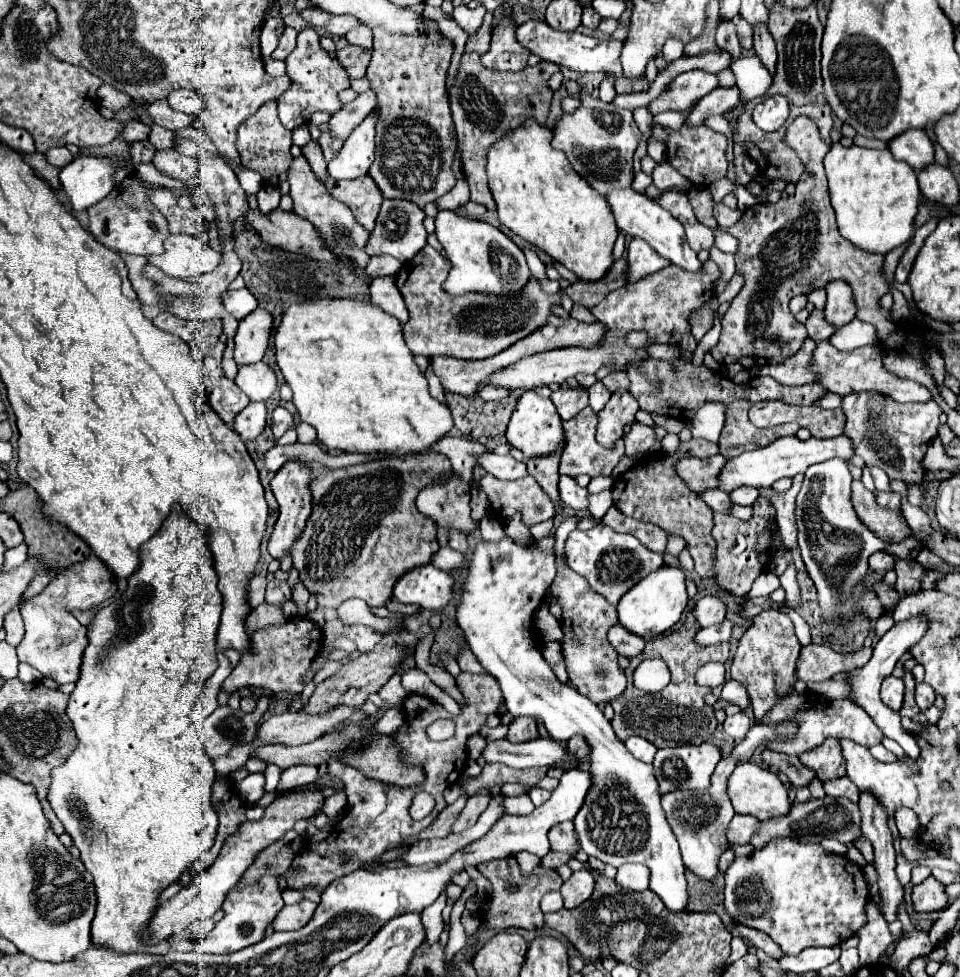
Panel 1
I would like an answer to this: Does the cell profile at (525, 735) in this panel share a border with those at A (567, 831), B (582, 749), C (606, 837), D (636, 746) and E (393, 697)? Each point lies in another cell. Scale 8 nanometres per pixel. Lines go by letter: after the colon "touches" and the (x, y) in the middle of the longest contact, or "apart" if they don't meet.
A: apart
B: apart
C: touches (526, 716)
D: apart
E: apart

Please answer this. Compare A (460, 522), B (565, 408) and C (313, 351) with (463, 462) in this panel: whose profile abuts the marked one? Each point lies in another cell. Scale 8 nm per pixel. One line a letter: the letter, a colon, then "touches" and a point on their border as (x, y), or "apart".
A: touches (461, 478)
B: apart
C: touches (437, 442)

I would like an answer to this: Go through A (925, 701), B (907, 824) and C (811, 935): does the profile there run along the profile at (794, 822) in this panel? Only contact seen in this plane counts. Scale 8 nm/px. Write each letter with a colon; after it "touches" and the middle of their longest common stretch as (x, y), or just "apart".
A: apart
B: apart
C: touches (791, 839)

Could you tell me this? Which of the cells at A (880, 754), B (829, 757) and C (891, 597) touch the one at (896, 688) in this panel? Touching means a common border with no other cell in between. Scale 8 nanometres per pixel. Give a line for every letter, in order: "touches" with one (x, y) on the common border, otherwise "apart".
A: apart
B: apart
C: apart

